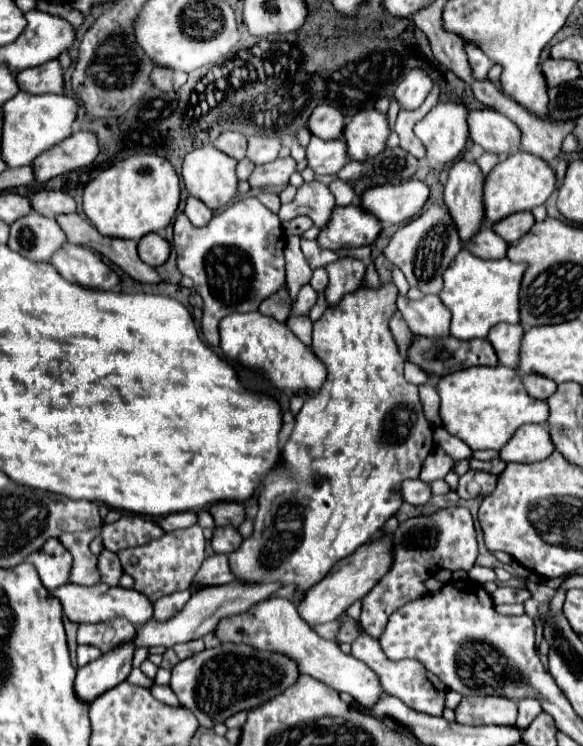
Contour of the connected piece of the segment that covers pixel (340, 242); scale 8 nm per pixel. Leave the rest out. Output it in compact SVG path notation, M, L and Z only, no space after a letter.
M358 203L346 207L336 207L326 229L320 231L318 243L324 249L348 249L362 247L362 243L372 245L382 231L382 223L372 213L364 211Z

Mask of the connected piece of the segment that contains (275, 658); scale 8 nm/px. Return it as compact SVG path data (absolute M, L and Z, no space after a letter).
M222 643L214 649L204 649L180 661L172 669L170 687L178 701L196 715L198 723L206 729L212 729L216 723L224 723L238 711L250 711L274 699L288 689L288 685L294 685L298 675L300 671L290 657L252 649L248 645Z

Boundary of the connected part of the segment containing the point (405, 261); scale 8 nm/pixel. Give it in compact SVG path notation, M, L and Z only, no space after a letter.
M432 205L392 235L388 247L384 249L384 255L404 273L410 287L420 289L424 295L438 295L442 289L442 273L448 269L460 249L462 245L458 239L456 225L452 223L452 217L448 215L446 207Z

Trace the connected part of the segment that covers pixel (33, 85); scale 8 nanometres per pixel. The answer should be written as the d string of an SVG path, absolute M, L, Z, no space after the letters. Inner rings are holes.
M56 59L40 67L24 69L16 79L20 89L28 93L64 93L64 71Z

